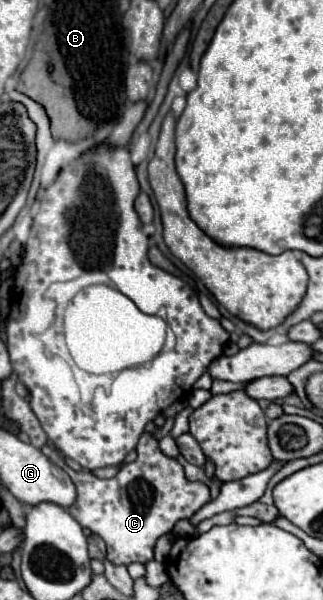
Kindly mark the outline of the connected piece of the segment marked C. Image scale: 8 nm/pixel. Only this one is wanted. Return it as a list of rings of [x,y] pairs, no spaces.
[[[153,433],[141,435],[137,445],[137,459],[123,465],[113,479],[97,479],[91,471],[73,471],[49,443],[43,445],[41,451],[73,479],[77,487],[77,501],[67,511],[81,527],[91,529],[91,533],[105,541],[107,559],[113,565],[151,561],[155,541],[169,533],[179,519],[189,519],[211,501],[209,487],[201,481],[189,481],[181,463],[163,455]]]

